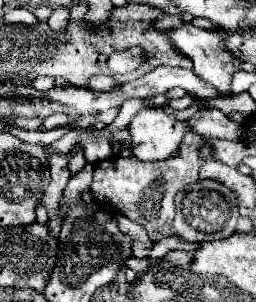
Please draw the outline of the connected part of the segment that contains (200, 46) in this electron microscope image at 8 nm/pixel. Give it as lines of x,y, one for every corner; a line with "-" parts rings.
186,23
186,25
182,25
182,27
166,29
166,35
168,35
168,39
172,41
174,49
180,51
182,55
186,55
188,59
192,59
194,71
196,71
202,79
206,79
214,89
218,89
218,91
224,93
224,95
232,91
232,89
230,89
230,79
232,79
232,73
236,71
240,59
234,57
234,55
230,55
230,53
224,49
222,37
224,37
226,33
235,32
239,31
204,31
204,29
198,29
198,27
194,27
194,25
190,25
190,23

